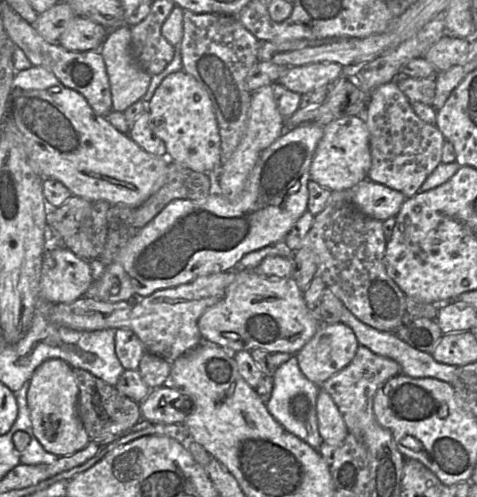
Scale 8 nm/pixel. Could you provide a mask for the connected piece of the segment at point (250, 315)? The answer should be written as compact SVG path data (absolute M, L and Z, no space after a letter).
M242 268L227 288L225 296L202 314L198 328L205 343L217 344L232 354L261 349L270 354L294 355L314 336L320 324L307 308L303 291L292 277L267 277L255 272L254 269Z

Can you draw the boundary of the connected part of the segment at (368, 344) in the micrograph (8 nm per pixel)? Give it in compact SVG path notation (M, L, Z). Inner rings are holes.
M344 308L340 323L345 324L354 332L359 345L371 350L373 353L395 360L401 366L401 373L413 378L431 377L450 383L458 366L448 365L436 361L431 354L420 351L404 341L394 333L378 331L359 321L347 308Z

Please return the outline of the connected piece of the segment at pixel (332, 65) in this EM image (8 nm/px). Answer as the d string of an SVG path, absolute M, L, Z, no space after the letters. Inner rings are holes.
M335 62L289 67L278 83L292 92L303 95L317 87L332 85L342 72L343 67Z

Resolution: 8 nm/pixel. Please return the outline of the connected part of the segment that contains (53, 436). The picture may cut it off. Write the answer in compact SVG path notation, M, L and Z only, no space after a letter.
M49 359L42 363L29 381L27 406L33 433L46 452L59 458L78 452L90 441L77 414L78 394L73 369L60 359Z

